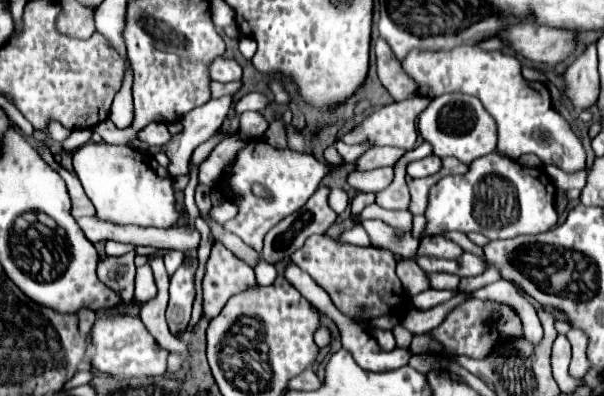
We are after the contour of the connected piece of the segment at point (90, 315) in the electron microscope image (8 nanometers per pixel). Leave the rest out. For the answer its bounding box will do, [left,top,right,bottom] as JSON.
[77,308,95,338]

